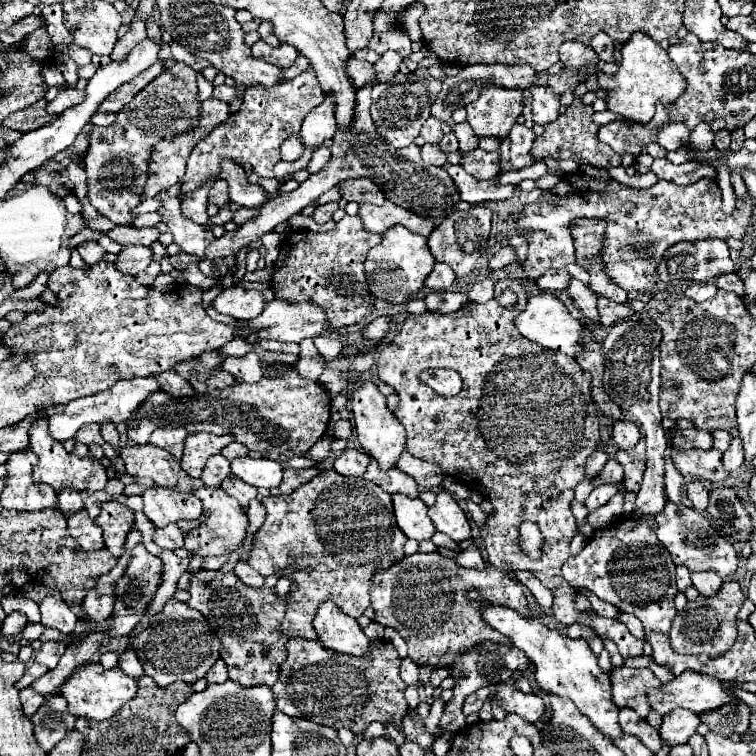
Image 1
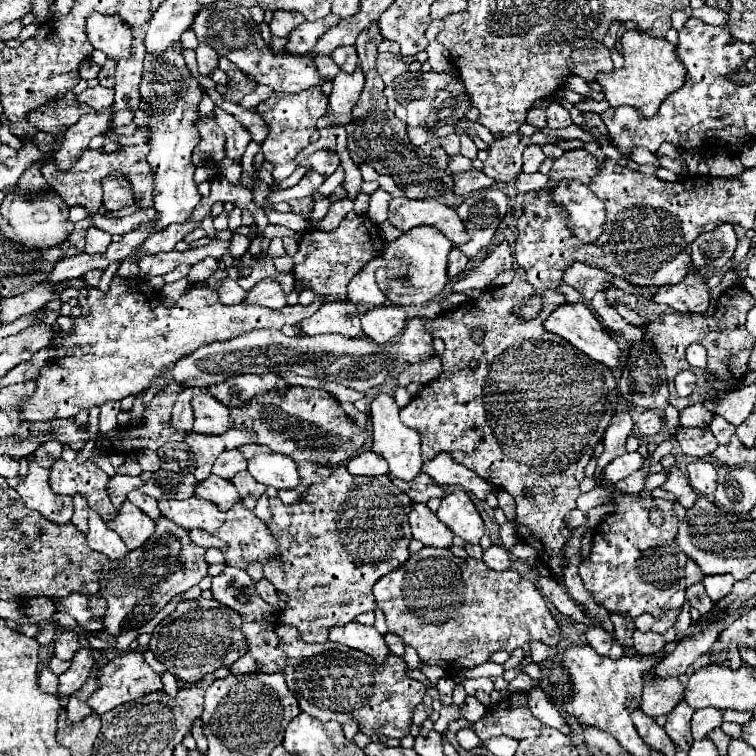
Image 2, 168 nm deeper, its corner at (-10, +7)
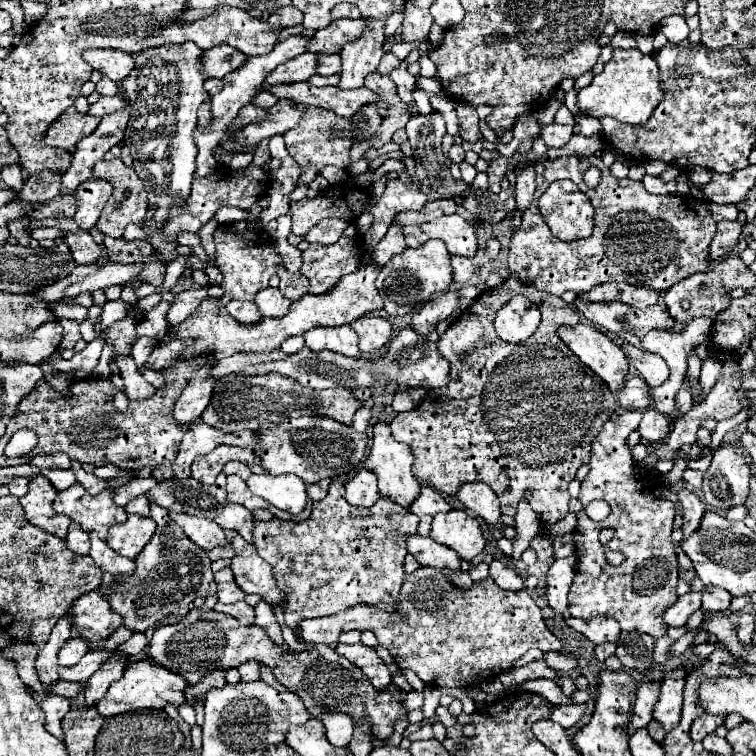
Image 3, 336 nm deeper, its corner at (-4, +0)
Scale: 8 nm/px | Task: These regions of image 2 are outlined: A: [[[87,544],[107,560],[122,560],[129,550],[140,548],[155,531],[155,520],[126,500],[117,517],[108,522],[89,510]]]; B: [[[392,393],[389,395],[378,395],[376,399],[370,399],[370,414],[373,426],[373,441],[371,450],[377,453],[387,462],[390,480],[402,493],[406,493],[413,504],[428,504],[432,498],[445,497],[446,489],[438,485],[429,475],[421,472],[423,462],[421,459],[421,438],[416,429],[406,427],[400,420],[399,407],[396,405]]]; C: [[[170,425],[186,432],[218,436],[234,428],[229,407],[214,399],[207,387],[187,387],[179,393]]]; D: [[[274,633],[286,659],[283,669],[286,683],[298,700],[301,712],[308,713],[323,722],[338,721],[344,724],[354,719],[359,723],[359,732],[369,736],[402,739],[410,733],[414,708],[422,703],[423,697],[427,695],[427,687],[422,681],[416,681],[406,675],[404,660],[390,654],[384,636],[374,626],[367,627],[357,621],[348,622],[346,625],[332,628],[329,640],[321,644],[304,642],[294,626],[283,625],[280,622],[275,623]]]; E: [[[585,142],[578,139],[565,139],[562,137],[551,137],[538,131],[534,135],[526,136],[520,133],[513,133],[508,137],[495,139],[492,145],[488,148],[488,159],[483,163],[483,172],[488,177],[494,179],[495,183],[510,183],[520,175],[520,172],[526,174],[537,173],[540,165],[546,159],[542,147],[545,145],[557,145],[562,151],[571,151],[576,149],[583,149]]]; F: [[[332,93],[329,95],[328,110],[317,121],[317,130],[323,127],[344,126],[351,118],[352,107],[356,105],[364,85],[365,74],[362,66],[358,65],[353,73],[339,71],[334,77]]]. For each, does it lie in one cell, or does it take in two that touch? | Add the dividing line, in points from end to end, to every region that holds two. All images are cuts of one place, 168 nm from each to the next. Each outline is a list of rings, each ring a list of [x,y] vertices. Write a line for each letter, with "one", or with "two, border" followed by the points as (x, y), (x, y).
A: two, border (107, 522), (106, 525), (121, 538), (128, 550)
B: two, border (420, 471), (408, 481), (390, 476)
C: two, border (207, 392), (197, 393), (190, 401), (193, 414), (193, 421), (190, 426), (191, 431)
D: two, border (329, 640), (361, 650), (378, 664), (382, 664), (389, 653)
E: two, border (541, 147), (537, 144), (531, 144), (522, 153), (521, 171)
F: one

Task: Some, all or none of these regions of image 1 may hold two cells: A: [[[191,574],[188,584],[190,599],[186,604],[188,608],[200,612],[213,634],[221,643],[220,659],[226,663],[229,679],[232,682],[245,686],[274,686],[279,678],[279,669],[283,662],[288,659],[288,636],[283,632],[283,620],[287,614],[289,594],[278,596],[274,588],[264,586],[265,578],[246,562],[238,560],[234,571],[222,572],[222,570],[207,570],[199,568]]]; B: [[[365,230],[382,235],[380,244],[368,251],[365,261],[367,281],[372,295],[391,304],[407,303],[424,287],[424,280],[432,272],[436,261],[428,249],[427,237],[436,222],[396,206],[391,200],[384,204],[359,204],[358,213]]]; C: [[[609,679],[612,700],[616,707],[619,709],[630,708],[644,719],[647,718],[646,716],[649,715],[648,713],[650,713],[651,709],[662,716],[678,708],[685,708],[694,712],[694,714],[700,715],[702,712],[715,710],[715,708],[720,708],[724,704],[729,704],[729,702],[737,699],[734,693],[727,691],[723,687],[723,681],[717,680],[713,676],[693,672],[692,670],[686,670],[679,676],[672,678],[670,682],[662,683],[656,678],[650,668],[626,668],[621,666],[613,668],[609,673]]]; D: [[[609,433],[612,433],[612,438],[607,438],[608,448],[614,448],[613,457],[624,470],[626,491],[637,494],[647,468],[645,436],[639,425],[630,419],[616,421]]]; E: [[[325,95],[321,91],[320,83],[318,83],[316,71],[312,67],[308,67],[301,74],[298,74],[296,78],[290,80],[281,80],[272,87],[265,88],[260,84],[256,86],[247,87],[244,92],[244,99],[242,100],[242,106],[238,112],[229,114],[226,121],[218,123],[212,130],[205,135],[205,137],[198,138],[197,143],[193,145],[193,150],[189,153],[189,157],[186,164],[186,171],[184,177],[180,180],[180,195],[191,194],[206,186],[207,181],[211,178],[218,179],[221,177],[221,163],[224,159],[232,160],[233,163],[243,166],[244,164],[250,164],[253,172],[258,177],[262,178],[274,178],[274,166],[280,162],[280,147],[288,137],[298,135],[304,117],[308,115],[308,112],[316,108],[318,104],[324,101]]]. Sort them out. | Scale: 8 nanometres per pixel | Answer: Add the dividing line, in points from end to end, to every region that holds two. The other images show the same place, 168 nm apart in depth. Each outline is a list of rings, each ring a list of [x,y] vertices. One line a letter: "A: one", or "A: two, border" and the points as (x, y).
A: two, border (233, 573), (248, 585), (253, 587), (263, 586)
B: two, border (383, 235), (392, 225), (400, 224), (426, 237)
C: two, border (663, 683), (659, 686), (651, 686), (646, 691), (647, 702), (651, 708)
D: two, border (642, 434), (629, 449), (620, 449), (614, 452)
E: one

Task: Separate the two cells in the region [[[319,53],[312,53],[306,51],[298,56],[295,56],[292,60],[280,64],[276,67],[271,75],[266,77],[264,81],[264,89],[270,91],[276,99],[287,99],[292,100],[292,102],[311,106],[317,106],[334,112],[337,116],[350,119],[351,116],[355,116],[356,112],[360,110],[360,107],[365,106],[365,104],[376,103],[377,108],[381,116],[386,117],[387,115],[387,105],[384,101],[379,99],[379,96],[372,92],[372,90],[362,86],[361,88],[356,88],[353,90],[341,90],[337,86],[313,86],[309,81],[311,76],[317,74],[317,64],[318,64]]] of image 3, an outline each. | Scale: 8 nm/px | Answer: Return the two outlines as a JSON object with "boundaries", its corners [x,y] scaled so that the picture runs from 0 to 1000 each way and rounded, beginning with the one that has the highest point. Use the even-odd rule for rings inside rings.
{"boundaries":[[[[405,67],[386,79],[370,85],[358,99],[349,107],[349,118],[360,115],[368,110],[396,110],[396,107],[409,107],[411,101],[419,98],[422,70]]],[[[410,107],[396,110],[368,110],[353,118],[365,131],[380,131],[386,135],[419,140],[442,148],[446,153],[463,157],[476,142],[497,136],[504,153],[511,155],[512,139],[492,119],[479,114],[467,119],[451,119],[446,114],[414,114]]]]}

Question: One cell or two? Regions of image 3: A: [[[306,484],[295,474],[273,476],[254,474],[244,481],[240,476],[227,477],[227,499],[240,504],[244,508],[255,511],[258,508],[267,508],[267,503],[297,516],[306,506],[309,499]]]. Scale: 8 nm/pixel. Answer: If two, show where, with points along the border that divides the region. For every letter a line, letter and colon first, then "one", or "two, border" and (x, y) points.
A: two, border (246, 481), (247, 487), (255, 495), (258, 495), (267, 502)

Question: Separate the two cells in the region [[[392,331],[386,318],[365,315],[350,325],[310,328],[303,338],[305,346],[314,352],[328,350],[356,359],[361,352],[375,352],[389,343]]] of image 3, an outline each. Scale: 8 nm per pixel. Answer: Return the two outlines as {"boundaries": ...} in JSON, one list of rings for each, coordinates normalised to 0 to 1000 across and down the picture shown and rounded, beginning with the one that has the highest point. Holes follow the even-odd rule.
{"boundaries":[[[[479,418],[462,430],[474,444],[478,466],[496,466],[517,451],[519,429],[511,421]]],[[[455,429],[448,433],[417,433],[401,442],[403,458],[415,466],[440,464],[471,475],[478,472],[471,438]]]]}

